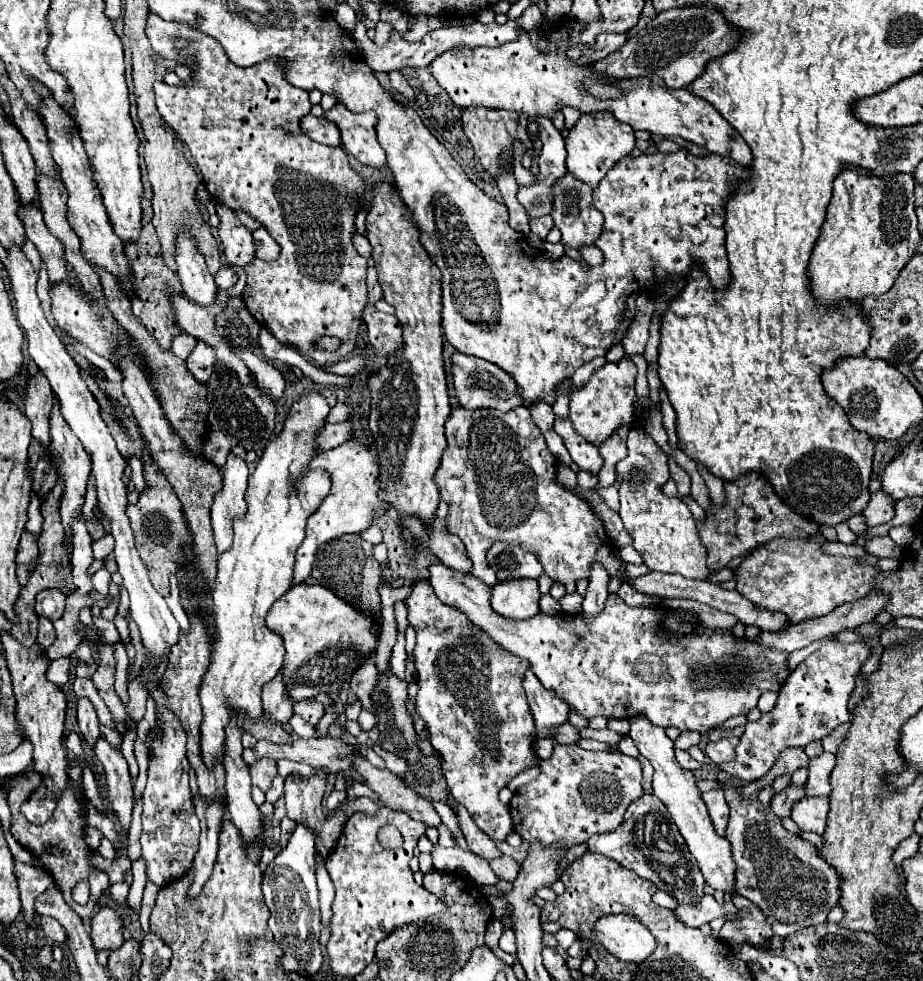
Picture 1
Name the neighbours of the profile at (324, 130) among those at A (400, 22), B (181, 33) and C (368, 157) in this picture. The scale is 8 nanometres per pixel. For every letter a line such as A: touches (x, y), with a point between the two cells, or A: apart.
A: apart
B: touches (310, 137)
C: touches (336, 126)

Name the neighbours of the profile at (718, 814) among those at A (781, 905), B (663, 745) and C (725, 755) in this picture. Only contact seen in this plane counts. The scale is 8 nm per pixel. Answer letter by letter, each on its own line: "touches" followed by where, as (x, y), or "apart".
A: touches (725, 801)
B: touches (709, 817)
C: apart

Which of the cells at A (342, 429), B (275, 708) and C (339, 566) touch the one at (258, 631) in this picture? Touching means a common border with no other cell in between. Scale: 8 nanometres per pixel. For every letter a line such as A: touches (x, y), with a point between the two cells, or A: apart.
A: touches (315, 438)
B: touches (261, 692)
C: apart

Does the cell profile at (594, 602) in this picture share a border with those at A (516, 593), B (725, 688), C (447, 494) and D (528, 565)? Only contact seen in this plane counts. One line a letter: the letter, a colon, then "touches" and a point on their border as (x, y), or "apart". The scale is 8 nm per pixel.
A: apart
B: touches (597, 612)
C: touches (603, 567)
D: apart

